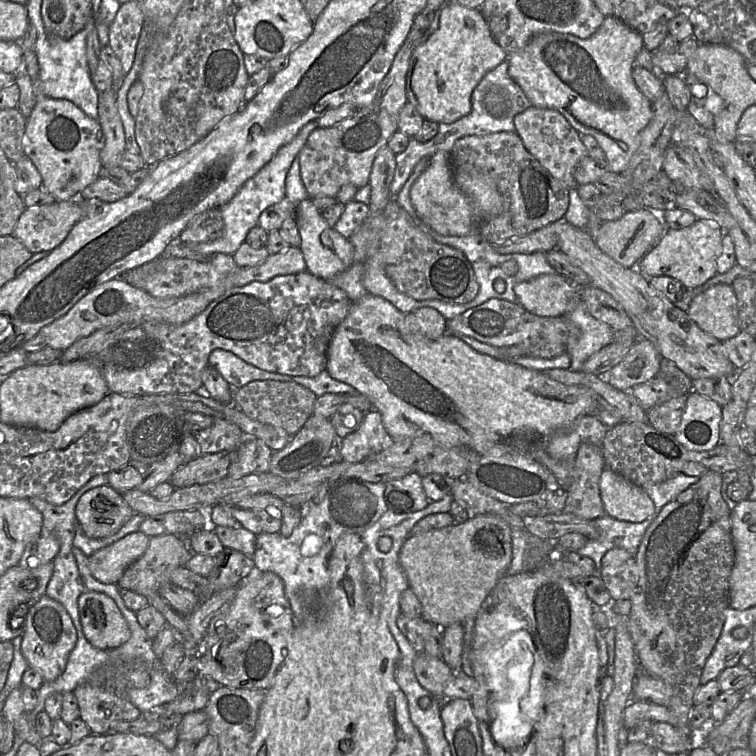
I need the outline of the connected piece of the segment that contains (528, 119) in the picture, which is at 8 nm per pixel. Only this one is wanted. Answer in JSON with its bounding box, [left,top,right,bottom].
[514,106,588,188]

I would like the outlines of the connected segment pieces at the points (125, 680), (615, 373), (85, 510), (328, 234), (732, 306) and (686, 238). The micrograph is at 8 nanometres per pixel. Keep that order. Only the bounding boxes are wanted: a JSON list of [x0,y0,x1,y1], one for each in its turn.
[[73,657,151,735],[603,338,661,391],[75,484,133,539],[295,197,354,280],[687,284,741,340],[636,219,724,289]]

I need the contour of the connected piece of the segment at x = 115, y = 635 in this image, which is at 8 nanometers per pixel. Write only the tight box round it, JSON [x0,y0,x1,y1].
[77,590,131,650]

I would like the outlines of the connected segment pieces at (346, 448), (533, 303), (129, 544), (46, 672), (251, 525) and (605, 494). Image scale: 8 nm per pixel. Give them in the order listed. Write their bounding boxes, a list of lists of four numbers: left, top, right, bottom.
[[337,409,394,463],[514,273,578,316],[88,531,148,584],[21,594,77,682],[214,493,286,535],[599,468,654,522]]

